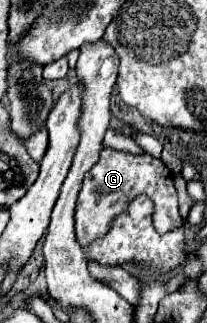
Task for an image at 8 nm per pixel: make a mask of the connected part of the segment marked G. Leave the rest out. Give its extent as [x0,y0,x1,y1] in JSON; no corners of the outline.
[76,147,184,247]

